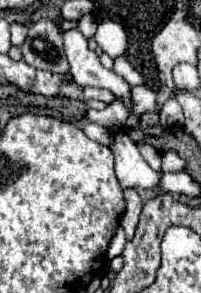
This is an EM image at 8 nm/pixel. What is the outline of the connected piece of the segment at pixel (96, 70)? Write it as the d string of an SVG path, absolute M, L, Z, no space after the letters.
M74 28L70 32L64 32L64 48L70 62L70 76L78 86L94 86L94 88L106 88L114 94L116 100L120 100L126 110L132 110L132 92L130 84L124 82L116 72L104 68L98 60L98 56L88 48L86 38Z

